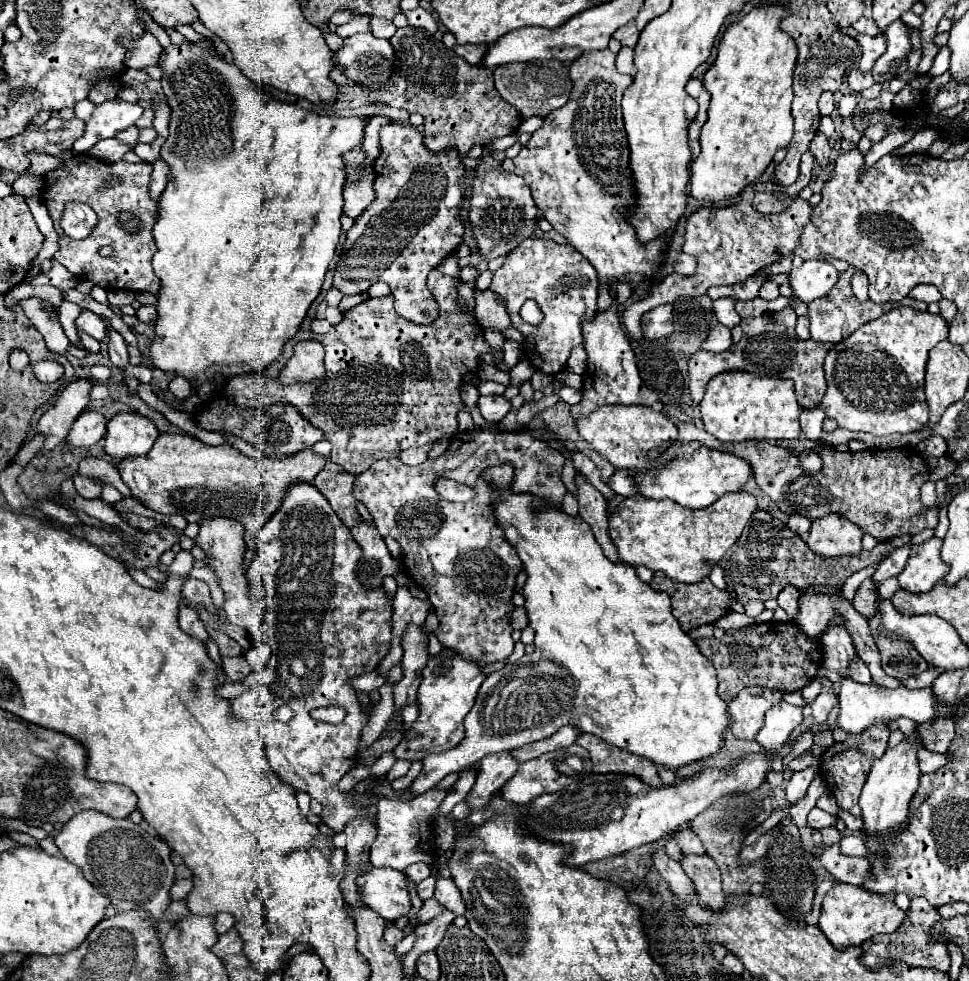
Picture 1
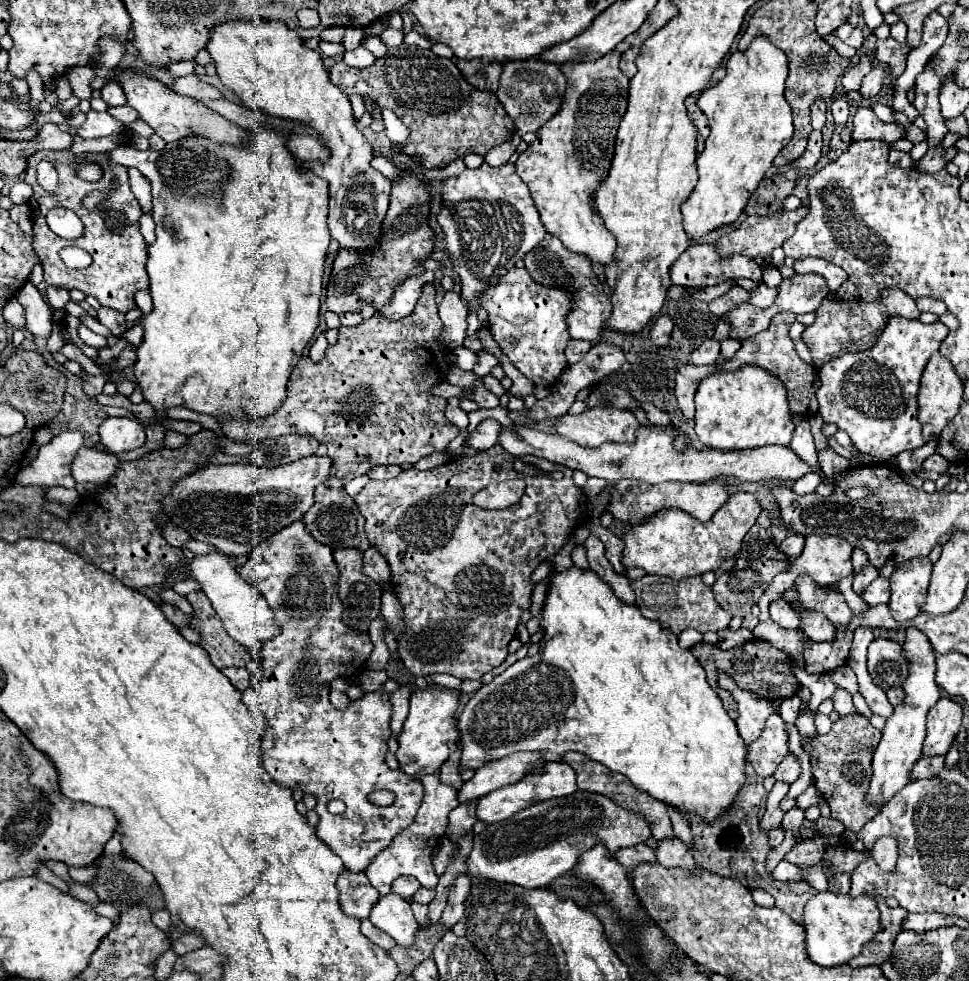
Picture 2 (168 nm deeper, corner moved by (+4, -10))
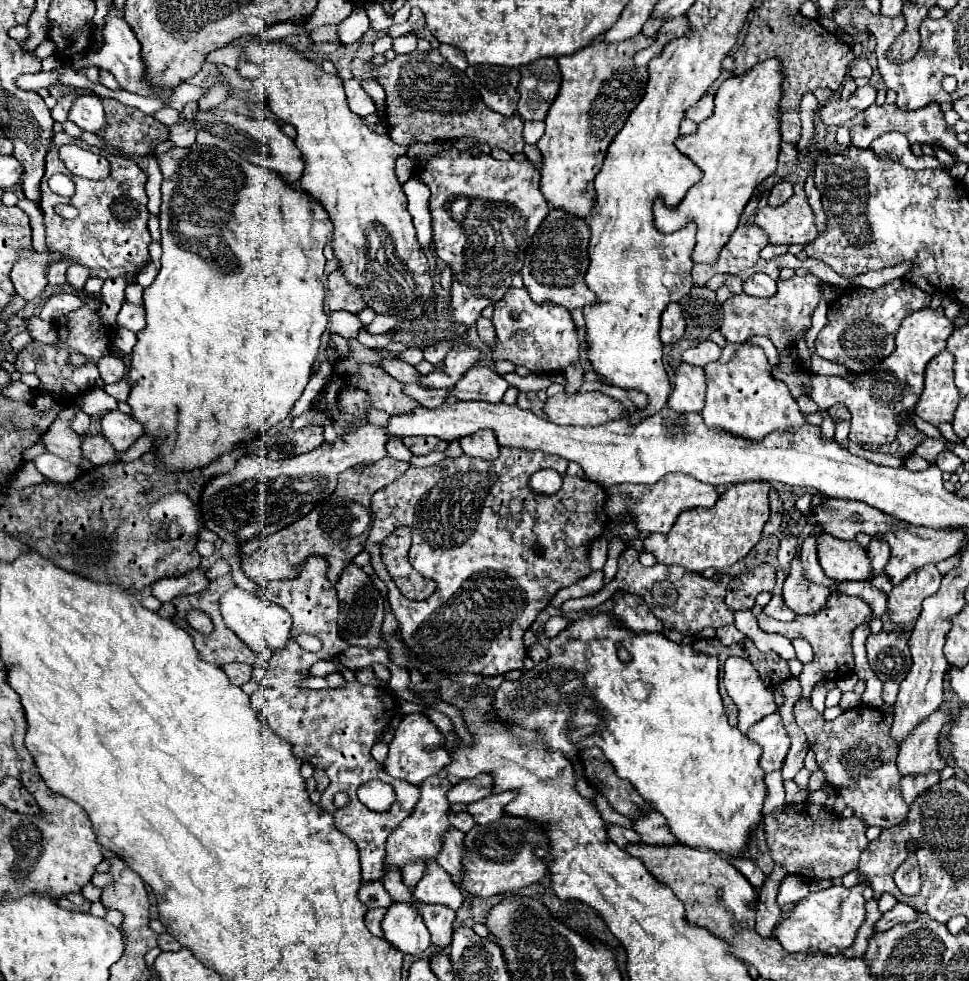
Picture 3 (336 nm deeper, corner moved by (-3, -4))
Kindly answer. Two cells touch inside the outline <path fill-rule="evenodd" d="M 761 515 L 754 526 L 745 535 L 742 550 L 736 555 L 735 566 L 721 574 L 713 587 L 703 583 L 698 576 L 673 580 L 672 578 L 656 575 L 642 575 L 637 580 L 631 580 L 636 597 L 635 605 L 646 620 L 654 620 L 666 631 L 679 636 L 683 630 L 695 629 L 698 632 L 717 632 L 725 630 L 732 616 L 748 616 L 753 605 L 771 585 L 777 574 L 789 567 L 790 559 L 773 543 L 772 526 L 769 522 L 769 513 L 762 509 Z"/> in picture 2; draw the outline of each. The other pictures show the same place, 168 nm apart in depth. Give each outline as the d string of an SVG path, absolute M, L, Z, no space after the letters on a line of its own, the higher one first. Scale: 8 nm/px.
M762 510L763 512L755 521L754 526L744 537L742 550L736 555L737 562L735 562L735 566L729 572L721 574L712 587L716 604L730 615L740 616L740 618L751 613L752 606L757 604L759 598L771 585L773 578L786 570L791 561L773 543L773 534L771 533L773 523L769 522L770 514L768 511Z
M642 575L637 580L631 580L636 597L635 605L641 611L646 620L654 620L666 631L671 631L675 636L679 636L683 630L695 629L698 632L717 632L725 630L731 621L732 615L721 609L716 604L712 587L703 583L698 576L673 580L672 578L656 575Z

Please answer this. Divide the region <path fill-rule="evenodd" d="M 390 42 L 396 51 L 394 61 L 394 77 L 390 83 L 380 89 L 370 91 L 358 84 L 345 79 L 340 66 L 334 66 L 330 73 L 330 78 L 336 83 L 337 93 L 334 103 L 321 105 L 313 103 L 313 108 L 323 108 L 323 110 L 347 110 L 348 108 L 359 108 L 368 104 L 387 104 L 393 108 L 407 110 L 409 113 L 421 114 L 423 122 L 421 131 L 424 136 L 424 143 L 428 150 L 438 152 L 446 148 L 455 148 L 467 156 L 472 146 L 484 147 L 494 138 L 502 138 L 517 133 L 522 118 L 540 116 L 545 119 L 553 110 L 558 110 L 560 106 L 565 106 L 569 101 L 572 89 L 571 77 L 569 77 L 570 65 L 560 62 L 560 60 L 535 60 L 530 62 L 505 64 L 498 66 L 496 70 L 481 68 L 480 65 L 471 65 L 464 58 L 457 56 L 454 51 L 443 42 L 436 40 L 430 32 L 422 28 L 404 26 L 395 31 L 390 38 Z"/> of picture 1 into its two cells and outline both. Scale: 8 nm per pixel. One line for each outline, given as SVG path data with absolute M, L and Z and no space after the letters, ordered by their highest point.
M410 25L399 28L390 38L390 42L396 51L394 77L390 83L370 91L350 82L350 79L345 79L340 66L334 66L330 78L337 86L336 99L334 103L327 105L313 103L313 108L347 110L382 103L409 113L417 112L425 120L421 131L427 149L438 152L455 148L462 157L467 156L472 146L484 147L494 138L518 134L522 117L517 108L506 102L497 92L494 86L494 71L469 64L422 28Z
M556 59L505 64L494 70L494 86L501 98L517 108L522 118L540 116L545 119L553 110L558 110L569 101L572 89L569 67Z

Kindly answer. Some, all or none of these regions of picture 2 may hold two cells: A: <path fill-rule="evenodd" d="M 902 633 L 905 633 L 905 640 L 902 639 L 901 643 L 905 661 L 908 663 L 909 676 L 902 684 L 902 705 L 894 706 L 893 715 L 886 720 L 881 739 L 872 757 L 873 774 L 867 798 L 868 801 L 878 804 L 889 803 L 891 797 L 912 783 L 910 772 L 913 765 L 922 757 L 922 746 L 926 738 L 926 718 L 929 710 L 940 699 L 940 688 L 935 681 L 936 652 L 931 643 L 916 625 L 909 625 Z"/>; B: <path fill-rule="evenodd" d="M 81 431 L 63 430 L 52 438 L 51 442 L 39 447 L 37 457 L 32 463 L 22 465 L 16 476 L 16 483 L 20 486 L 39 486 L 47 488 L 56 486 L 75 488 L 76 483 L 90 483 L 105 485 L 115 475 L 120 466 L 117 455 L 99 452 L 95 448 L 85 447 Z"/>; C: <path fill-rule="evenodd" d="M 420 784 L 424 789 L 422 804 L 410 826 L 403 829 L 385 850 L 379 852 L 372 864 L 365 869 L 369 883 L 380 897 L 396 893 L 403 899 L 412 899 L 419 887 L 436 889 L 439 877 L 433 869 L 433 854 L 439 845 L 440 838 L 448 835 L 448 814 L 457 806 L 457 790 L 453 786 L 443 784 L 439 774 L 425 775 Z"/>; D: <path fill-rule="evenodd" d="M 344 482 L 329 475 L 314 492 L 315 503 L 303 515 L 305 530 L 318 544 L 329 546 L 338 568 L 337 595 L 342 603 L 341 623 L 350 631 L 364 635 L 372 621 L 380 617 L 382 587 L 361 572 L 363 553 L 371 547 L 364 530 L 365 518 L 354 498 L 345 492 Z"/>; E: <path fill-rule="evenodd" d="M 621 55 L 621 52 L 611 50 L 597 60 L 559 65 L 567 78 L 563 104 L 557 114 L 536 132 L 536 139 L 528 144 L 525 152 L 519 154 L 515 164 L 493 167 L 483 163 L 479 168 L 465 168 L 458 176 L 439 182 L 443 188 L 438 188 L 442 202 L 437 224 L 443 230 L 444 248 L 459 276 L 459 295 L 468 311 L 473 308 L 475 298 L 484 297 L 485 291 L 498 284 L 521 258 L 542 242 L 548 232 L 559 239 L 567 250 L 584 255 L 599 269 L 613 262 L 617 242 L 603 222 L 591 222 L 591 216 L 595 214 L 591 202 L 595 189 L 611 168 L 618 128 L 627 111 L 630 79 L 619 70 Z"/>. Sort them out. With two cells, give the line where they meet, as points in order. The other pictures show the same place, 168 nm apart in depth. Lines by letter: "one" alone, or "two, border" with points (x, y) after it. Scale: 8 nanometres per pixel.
A: one
B: two, border (83, 446), (74, 454), (70, 461), (70, 474), (76, 482)
C: two, border (421, 886), (412, 876), (403, 875), (392, 883), (392, 892)
D: two, border (333, 551), (337, 548), (355, 547), (362, 553)
E: two, border (515, 164), (516, 173), (527, 186), (540, 221), (547, 232)

